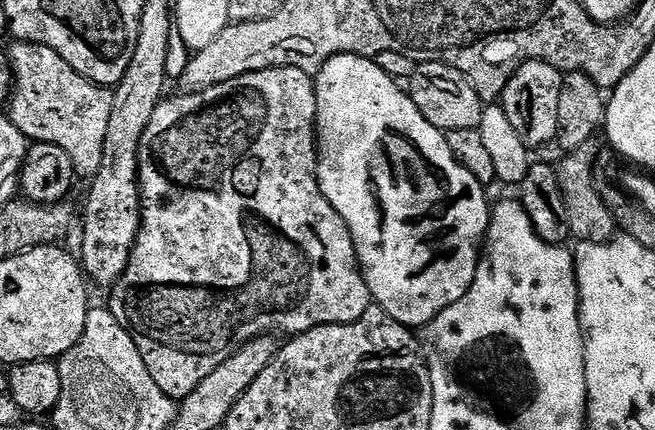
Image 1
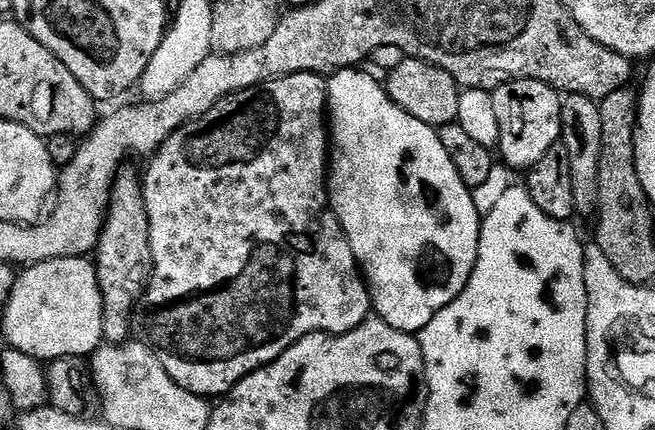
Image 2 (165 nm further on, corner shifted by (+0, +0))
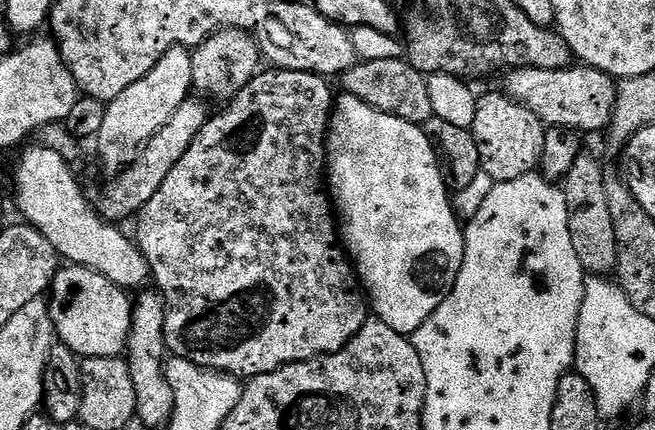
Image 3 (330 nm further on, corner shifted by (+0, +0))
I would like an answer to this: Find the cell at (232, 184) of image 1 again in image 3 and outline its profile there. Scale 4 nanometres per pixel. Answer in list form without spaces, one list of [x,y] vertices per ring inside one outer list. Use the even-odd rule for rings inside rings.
[[[267,70],[261,71],[246,85],[246,87],[233,98],[227,101],[225,112],[213,115],[202,126],[202,130],[194,138],[194,142],[190,142],[190,150],[186,150],[186,154],[182,154],[182,159],[178,161],[178,166],[174,166],[174,170],[170,170],[170,175],[166,178],[166,182],[162,182],[162,186],[158,186],[158,194],[154,194],[154,198],[150,198],[150,202],[146,202],[146,206],[138,214],[135,221],[136,232],[134,231],[134,239],[140,245],[142,254],[148,263],[148,270],[151,279],[156,280],[155,287],[161,296],[164,297],[164,313],[166,314],[166,326],[164,327],[164,347],[171,355],[181,356],[190,362],[194,362],[203,368],[210,368],[214,372],[227,372],[229,376],[237,378],[251,378],[253,376],[261,376],[267,372],[278,370],[287,364],[293,364],[299,360],[312,360],[315,356],[325,356],[331,352],[342,350],[350,342],[350,338],[354,338],[354,334],[358,334],[358,330],[362,330],[364,323],[370,319],[370,304],[366,299],[366,293],[361,285],[360,277],[357,276],[355,267],[348,258],[348,253],[342,247],[342,241],[338,231],[338,220],[334,215],[334,205],[330,199],[329,189],[326,187],[326,141],[328,138],[328,129],[332,119],[332,110],[334,107],[334,91],[327,79],[322,76],[316,76],[312,72],[285,72],[283,70]]]

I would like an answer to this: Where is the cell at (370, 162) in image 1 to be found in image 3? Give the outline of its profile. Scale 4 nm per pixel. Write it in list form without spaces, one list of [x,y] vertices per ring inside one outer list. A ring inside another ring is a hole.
[[[337,95],[326,141],[326,184],[330,189],[330,199],[334,205],[335,215],[338,217],[338,231],[342,247],[348,253],[348,258],[352,261],[357,276],[360,277],[375,319],[386,322],[386,326],[390,326],[390,330],[398,330],[403,336],[411,337],[413,332],[417,332],[424,325],[426,318],[430,318],[430,314],[434,314],[434,310],[438,310],[438,306],[442,306],[442,302],[450,294],[450,290],[458,278],[458,270],[462,270],[462,258],[464,257],[462,220],[456,215],[453,197],[444,184],[444,175],[440,173],[440,161],[437,160],[436,152],[430,146],[423,127],[374,110],[369,104],[353,96]]]

